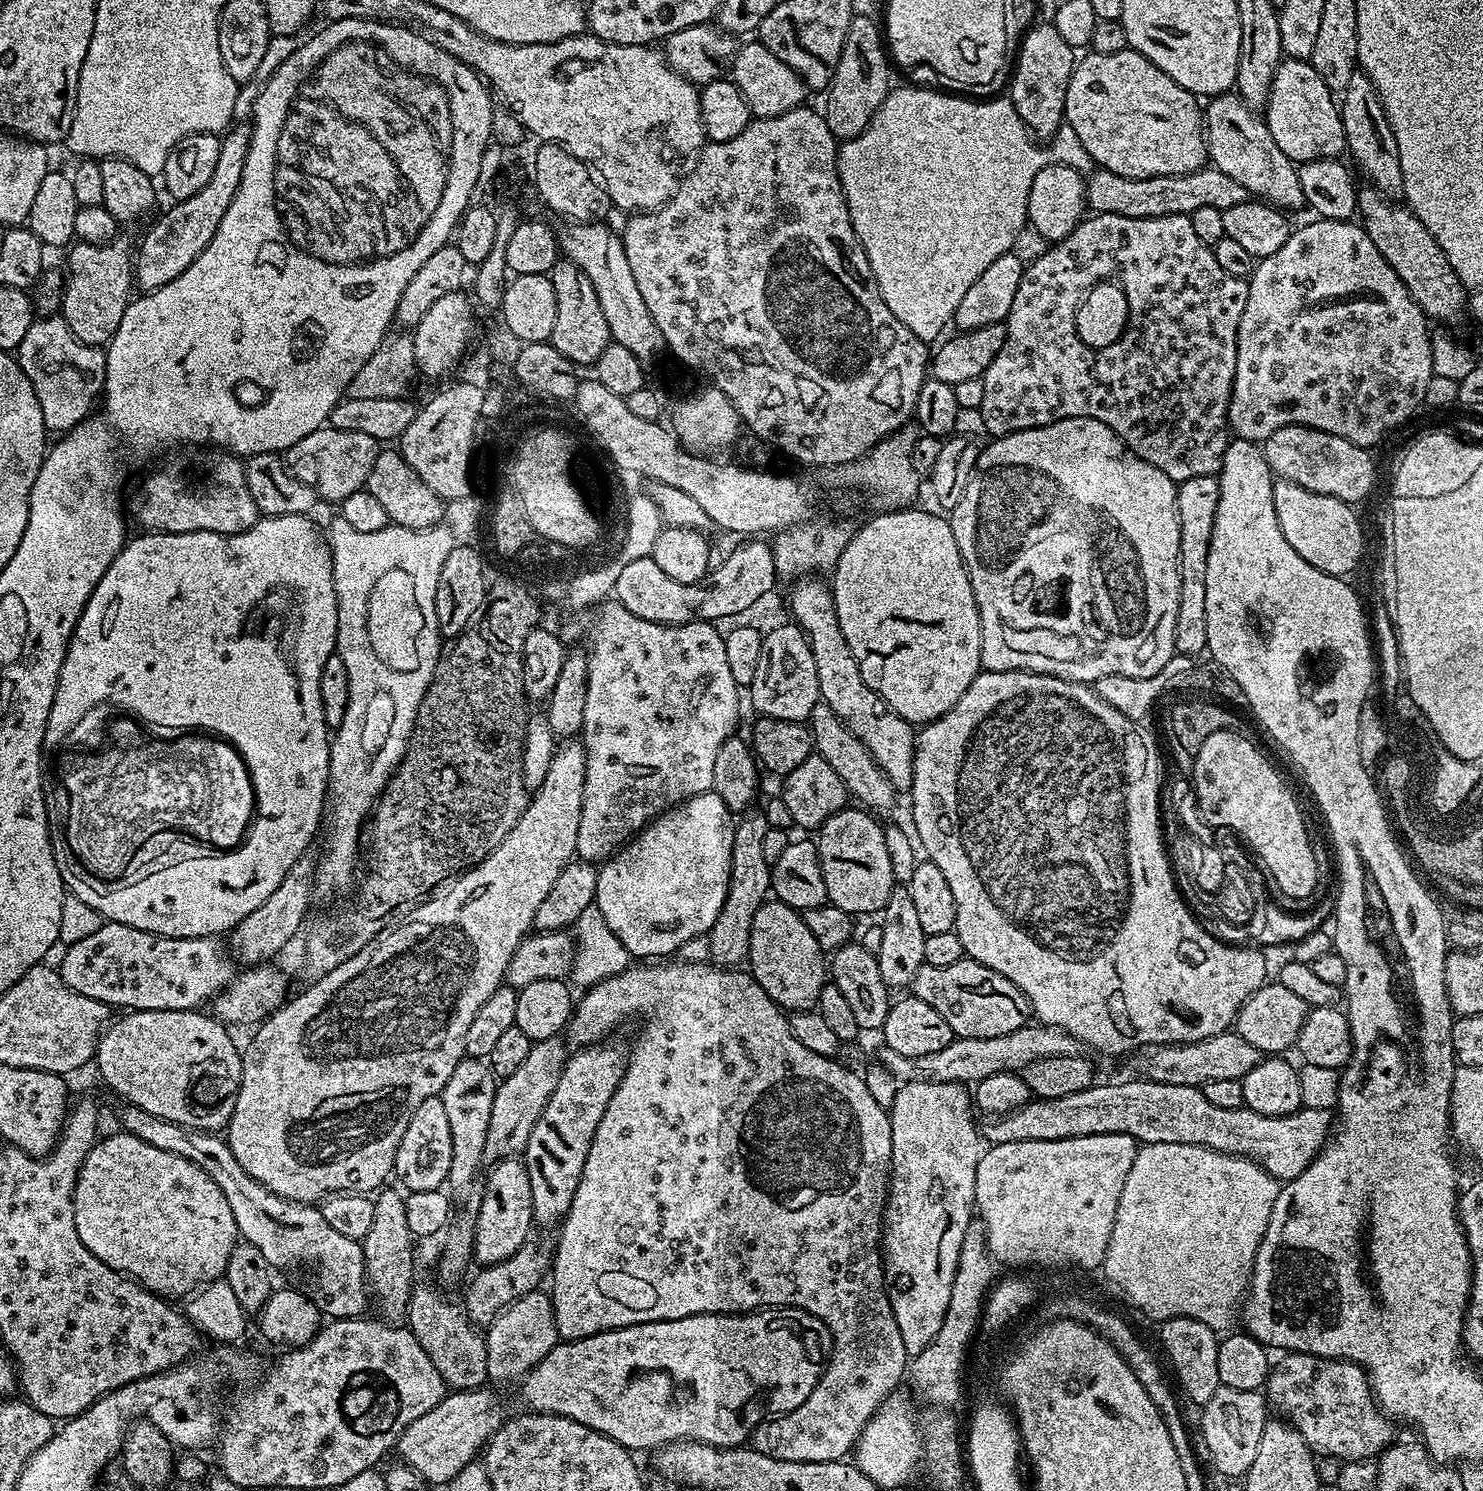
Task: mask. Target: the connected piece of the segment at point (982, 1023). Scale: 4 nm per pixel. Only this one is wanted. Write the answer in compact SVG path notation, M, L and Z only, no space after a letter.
M971 958L953 962L950 966L921 966L910 985L911 995L926 1006L934 1006L956 1038L1002 1038L1030 1023L1032 1008L1026 994L1002 974L982 966Z

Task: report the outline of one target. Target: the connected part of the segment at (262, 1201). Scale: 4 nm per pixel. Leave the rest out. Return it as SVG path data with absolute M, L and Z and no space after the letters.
M128 1106L125 1109L123 1131L142 1138L142 1142L150 1142L150 1146L158 1146L158 1150L166 1150L169 1154L178 1154L178 1158L194 1162L202 1170L206 1170L206 1174L210 1174L214 1182L218 1182L218 1190L222 1190L230 1211L234 1213L237 1233L244 1242L258 1247L272 1270L281 1268L284 1272L305 1272L308 1276L317 1276L320 1279L313 1282L310 1297L325 1317L332 1320L351 1320L365 1315L364 1307L367 1306L368 1300L370 1301L370 1292L366 1287L364 1245L361 1241L346 1238L346 1234L338 1234L338 1230L334 1230L334 1226L330 1226L330 1222L322 1218L316 1204L299 1204L290 1198L282 1198L266 1186L262 1186L262 1182L250 1178L250 1174L242 1170L238 1158L234 1158L234 1150L230 1150L223 1135L201 1128L191 1128L178 1122L159 1120L157 1116L141 1108Z

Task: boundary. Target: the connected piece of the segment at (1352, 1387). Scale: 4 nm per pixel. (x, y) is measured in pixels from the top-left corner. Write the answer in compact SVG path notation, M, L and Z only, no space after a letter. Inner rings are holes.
M1289 1352L1271 1365L1266 1400L1271 1411L1300 1432L1317 1457L1333 1456L1339 1462L1371 1461L1394 1443L1393 1421L1376 1407L1368 1373L1359 1364L1322 1360L1304 1352Z

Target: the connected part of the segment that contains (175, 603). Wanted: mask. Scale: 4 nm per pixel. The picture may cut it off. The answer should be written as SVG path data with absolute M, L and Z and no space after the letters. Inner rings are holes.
M307 515L303 516L264 516L256 521L254 526L250 526L250 530L246 530L242 534L214 534L213 532L154 532L149 531L147 534L140 534L137 540L129 539L124 545L124 549L114 558L114 562L110 562L110 570L106 570L106 574L102 574L102 582L98 582L98 586L94 586L94 594L90 594L90 598L86 602L86 606L82 610L82 614L78 618L76 628L72 632L72 636L68 639L68 649L66 650L66 658L62 662L62 670L58 678L58 686L54 690L54 706L50 706L50 718L46 722L46 730L49 734L70 734L80 725L87 721L90 714L95 713L101 706L107 706L110 702L115 704L126 703L135 712L140 712L140 716L148 716L148 720L156 720L159 724L208 724L208 728L220 728L220 732L228 732L228 736L232 736L232 740L238 741L240 747L244 748L244 752L248 752L248 760L252 764L252 772L256 772L256 783L260 787L261 799L258 802L259 808L262 810L262 818L255 826L255 831L252 833L251 839L241 851L235 851L234 854L228 857L206 858L190 866L180 866L178 870L174 870L170 874L158 874L152 876L152 880L144 880L144 884L136 884L136 888L119 888L118 890L109 890L106 886L96 883L91 878L85 878L81 873L81 865L78 858L57 855L56 861L60 867L62 874L62 882L65 889L71 895L77 896L86 902L87 906L92 906L94 910L100 914L105 921L113 924L125 924L126 926L134 926L134 930L146 930L153 932L159 936L169 936L170 938L216 938L219 937L219 932L223 934L231 933L232 929L238 926L238 922L242 922L242 918L246 918L246 914L254 914L254 910L258 910L258 906L262 906L262 902L266 902L266 898L270 898L270 894L274 894L274 890L278 890L278 886L282 886L282 878L286 878L286 874L290 874L290 870L294 866L294 862L298 862L300 857L309 851L308 843L312 840L312 835L316 832L316 827L321 827L322 817L326 812L326 797L328 796L328 763L330 762L330 729L327 722L322 718L322 666L326 666L326 658L334 655L336 650L336 635L338 634L338 598L334 590L334 570L332 569L332 550L328 547L328 542L323 531L319 532L314 525L308 521Z

